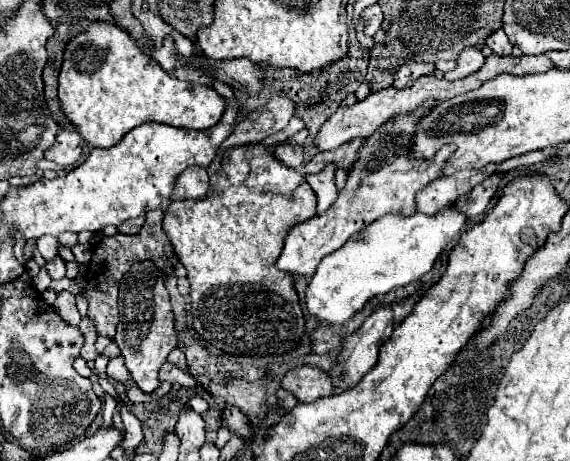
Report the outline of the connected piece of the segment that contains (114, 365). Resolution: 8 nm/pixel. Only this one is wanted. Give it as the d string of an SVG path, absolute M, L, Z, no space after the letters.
M118 356L118 358L114 358L114 360L108 362L106 374L108 374L110 378L118 380L118 382L132 382L132 378L128 376L128 370L124 368L124 358L122 358L122 356Z

